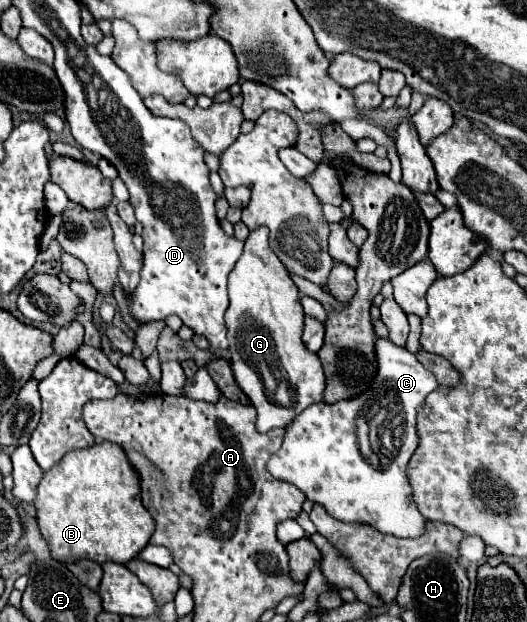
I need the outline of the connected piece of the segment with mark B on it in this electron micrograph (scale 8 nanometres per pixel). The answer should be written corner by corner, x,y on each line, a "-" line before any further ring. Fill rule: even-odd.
96,442
90,448
70,450
64,454
64,458
52,470
44,472
34,506
38,510
36,518
40,532
48,542
52,556
66,564
82,558
94,560
98,564
104,564
108,560
126,564
148,544
150,536
154,534
154,518
142,506
140,498
140,476
136,470
132,470
124,448
116,446
114,442

